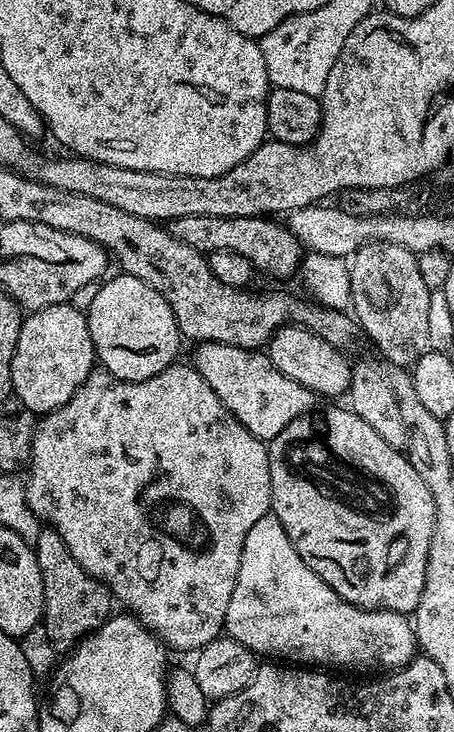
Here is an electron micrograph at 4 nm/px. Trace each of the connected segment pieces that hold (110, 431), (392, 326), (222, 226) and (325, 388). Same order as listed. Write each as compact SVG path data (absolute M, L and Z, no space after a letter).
M174 363L166 370L154 374L154 378L146 378L142 382L126 382L125 380L114 378L114 374L109 372L93 370L86 378L86 382L82 382L82 386L78 386L78 390L72 395L70 402L58 406L58 410L45 412L39 417L36 433L32 439L32 458L26 469L26 502L30 506L30 510L34 510L36 517L45 525L51 526L62 538L62 542L66 542L66 550L70 550L70 554L74 554L74 558L82 566L82 570L89 572L95 580L101 580L103 584L106 584L108 589L111 590L113 597L119 603L121 600L128 607L125 609L135 616L145 628L152 631L169 649L175 650L177 648L180 652L192 654L206 647L209 642L215 640L217 636L224 632L226 606L230 606L230 594L234 594L234 586L238 578L238 566L242 562L242 546L246 542L246 534L250 534L250 529L254 527L254 522L258 522L258 518L269 515L272 506L272 487L270 486L268 449L265 441L259 440L254 434L250 434L250 430L246 430L246 426L242 426L242 422L238 422L238 418L234 418L234 414L230 414L230 410L226 410L226 406L222 406L222 398L218 398L218 394L214 394L214 390L210 390L210 385L206 383L206 378L202 378L202 374L198 374L198 370L192 367L191 363Z
M381 240L362 245L350 258L350 290L350 308L356 323L363 335L376 343L389 365L407 369L423 352L429 351L432 292L422 282L417 253Z
M190 214L190 218L178 218L171 221L170 231L174 238L194 246L194 250L211 254L218 250L230 250L242 254L252 263L257 273L269 272L272 276L296 276L302 263L302 245L290 229L276 218L263 216L239 216L222 218L206 214Z
M285 324L283 328L269 338L266 345L266 355L286 378L294 378L306 390L310 390L317 397L340 396L343 397L350 386L352 377L352 364L347 360L345 353L339 348L330 346L326 338L314 334L309 328L301 328L299 324Z

